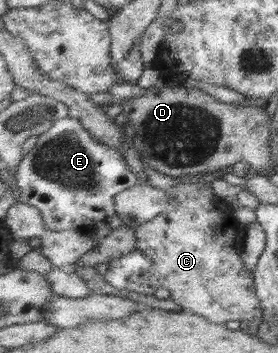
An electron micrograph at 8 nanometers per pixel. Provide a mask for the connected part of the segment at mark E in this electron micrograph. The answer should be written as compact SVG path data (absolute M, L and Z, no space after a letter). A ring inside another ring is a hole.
M70 116L58 119L49 131L39 136L39 141L18 164L16 184L20 188L20 203L34 206L43 216L46 228L56 232L79 230L93 233L110 222L116 214L115 196L138 184L136 174L128 168L124 155L96 140L80 120Z

